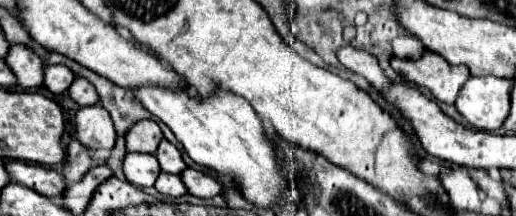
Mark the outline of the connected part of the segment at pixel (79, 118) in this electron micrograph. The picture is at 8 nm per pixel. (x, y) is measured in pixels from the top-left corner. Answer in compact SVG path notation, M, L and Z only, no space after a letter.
M84 107L76 113L76 131L78 139L88 149L112 149L116 143L116 129L110 113L100 107Z

